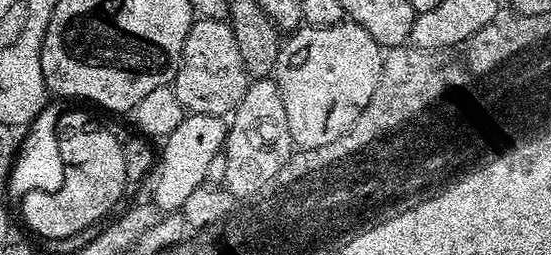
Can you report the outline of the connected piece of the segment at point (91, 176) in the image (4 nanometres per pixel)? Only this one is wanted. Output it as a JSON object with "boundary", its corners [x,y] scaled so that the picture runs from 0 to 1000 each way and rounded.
{"boundary":[[[171,494],[107,537],[116,639],[116,710],[109,737],[102,753],[45,761],[38,788],[42,863],[65,910],[65,929],[118,933],[203,843],[201,812],[221,776],[234,725],[225,569],[205,522]]]}

